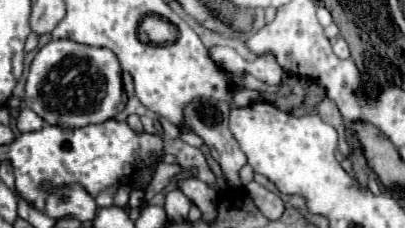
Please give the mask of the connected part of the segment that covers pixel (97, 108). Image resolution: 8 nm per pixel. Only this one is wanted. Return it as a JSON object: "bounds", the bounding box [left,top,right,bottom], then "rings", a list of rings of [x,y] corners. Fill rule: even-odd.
{"bounds":[25,39,123,129],"rings":[[[71,39],[49,41],[33,59],[27,83],[25,105],[49,125],[73,129],[103,123],[123,109],[121,67],[113,51],[75,43]]]}

